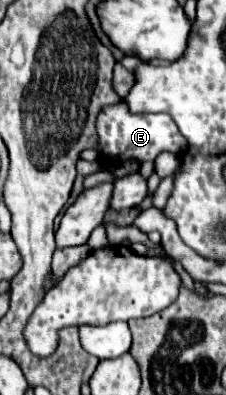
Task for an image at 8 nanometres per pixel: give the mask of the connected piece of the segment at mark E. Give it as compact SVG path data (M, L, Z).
M120 100L118 104L104 106L100 110L96 120L96 132L98 132L96 152L106 166L120 166L130 160L142 164L146 160L152 162L160 152L182 154L182 150L186 150L186 140L178 132L178 126L174 124L170 114L152 114L152 112L134 114L130 112L124 100Z

